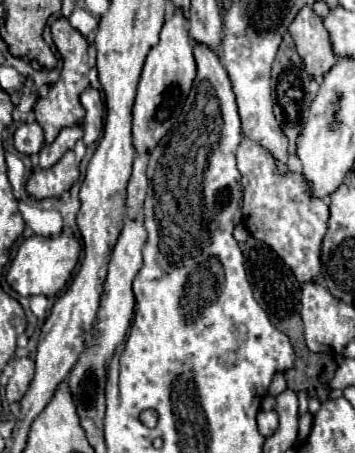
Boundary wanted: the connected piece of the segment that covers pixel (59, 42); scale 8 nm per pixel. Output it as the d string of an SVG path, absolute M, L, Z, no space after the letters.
M59 16L53 26L51 26L51 34L53 34L53 42L59 50L59 54L63 56L63 70L61 70L61 78L49 86L49 92L45 98L39 98L35 104L35 116L37 122L41 124L43 132L45 132L45 142L51 144L61 128L67 126L75 126L83 120L85 110L79 102L79 96L85 88L89 88L89 80L87 80L87 72L89 72L89 54L87 54L87 40L81 36L81 32L77 32L67 18Z

